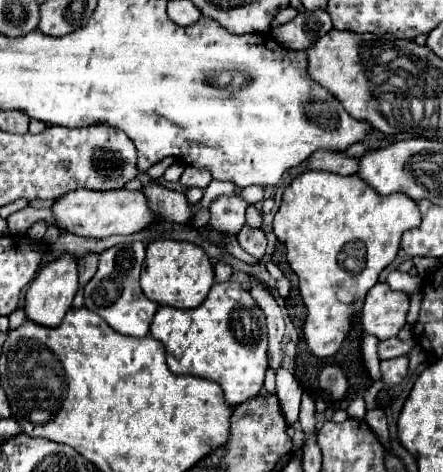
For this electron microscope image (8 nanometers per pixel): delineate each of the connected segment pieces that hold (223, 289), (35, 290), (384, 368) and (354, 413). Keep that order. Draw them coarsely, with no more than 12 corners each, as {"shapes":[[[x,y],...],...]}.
{"shapes":[[[239,282],[149,332],[171,372],[215,380],[231,406],[269,366],[265,314]],[[71,254],[43,266],[25,294],[27,320],[55,328],[79,290]],[[407,356],[381,362],[383,382],[399,384],[409,368]],[[353,398],[347,406],[351,418],[365,416],[363,398]]]}

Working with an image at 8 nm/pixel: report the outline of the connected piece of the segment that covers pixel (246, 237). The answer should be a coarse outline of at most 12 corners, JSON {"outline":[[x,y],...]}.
{"outline":[[243,226],[239,246],[255,258],[265,256],[263,230]]}

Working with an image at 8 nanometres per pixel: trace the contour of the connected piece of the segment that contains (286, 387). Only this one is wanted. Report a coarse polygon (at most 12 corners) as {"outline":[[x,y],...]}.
{"outline":[[289,370],[277,372],[277,398],[287,424],[297,422],[303,388]]}

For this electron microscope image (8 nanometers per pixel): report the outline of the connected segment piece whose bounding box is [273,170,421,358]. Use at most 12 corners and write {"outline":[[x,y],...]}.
{"outline":[[307,170],[273,232],[309,312],[315,356],[421,214],[359,176]]}

